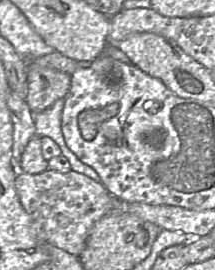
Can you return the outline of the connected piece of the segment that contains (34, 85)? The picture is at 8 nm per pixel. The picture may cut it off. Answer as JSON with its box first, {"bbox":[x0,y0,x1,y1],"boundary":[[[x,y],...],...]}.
{"bbox":[26,62,71,114],"boundary":[[[35,62],[27,64],[26,103],[33,114],[65,98],[71,85],[71,76],[52,68],[40,67]]]}

